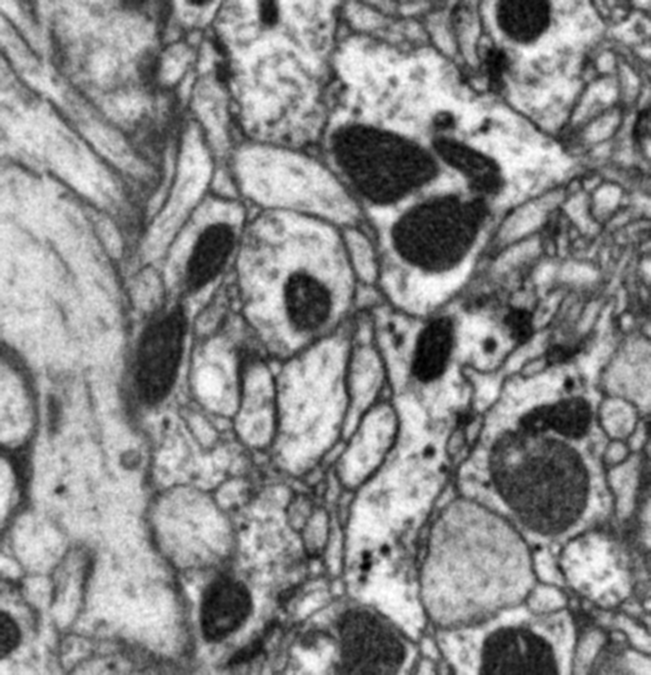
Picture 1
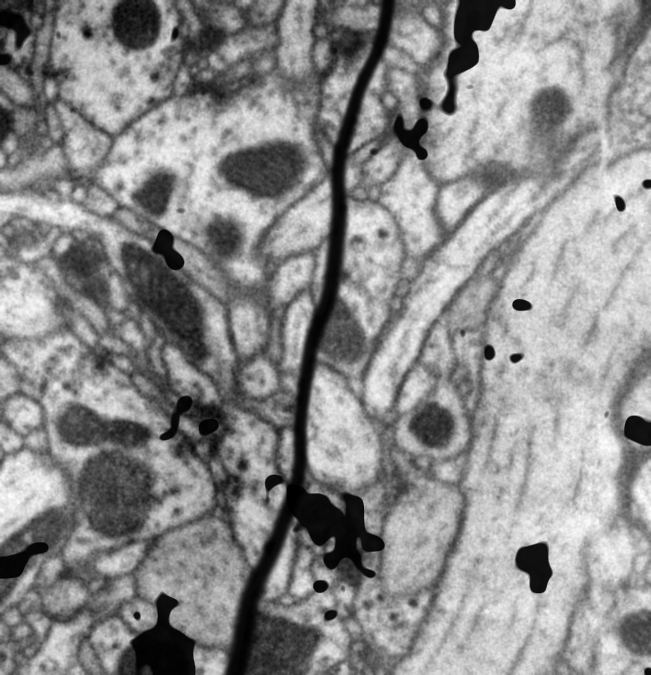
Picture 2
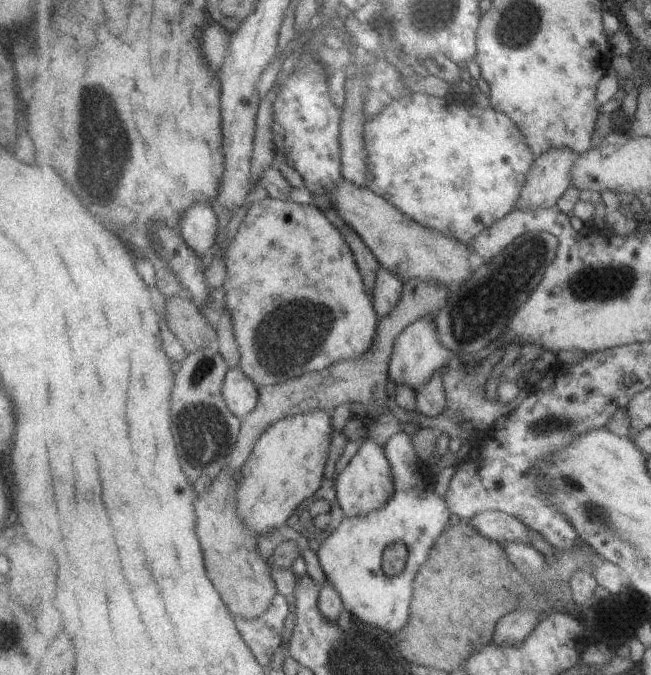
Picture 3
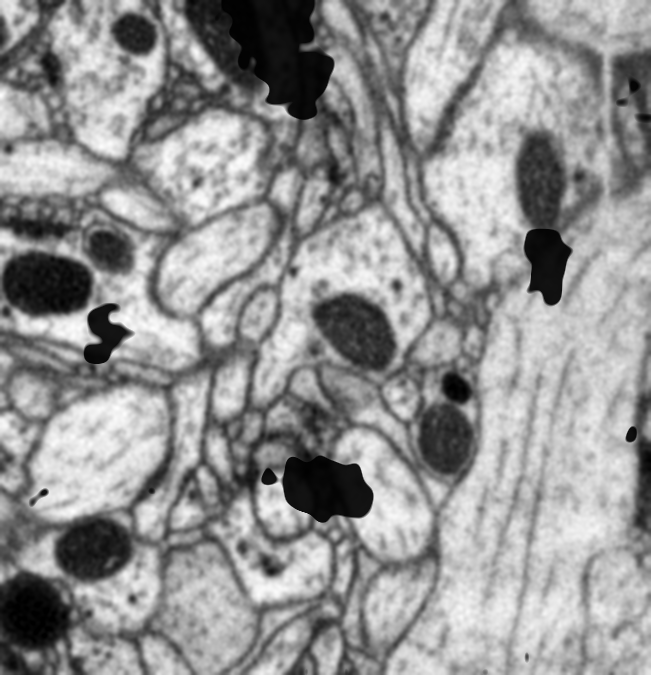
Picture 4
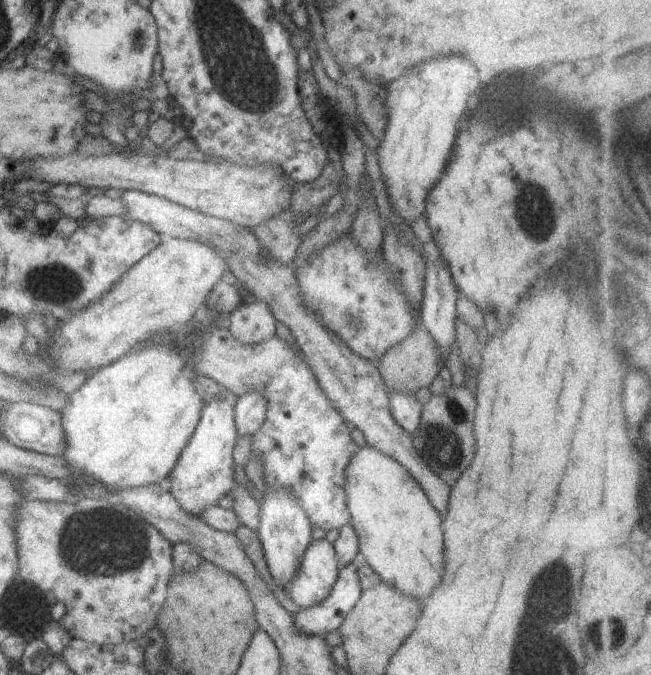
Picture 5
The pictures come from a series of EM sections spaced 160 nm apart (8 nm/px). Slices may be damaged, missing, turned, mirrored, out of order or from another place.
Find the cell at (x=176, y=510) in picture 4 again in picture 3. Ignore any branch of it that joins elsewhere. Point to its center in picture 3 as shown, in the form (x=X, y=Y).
(x=499, y=527)

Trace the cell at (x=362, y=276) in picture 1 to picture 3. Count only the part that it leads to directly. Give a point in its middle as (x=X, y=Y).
(x=387, y=289)

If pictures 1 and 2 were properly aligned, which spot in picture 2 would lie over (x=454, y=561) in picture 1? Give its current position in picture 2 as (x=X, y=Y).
(x=219, y=566)

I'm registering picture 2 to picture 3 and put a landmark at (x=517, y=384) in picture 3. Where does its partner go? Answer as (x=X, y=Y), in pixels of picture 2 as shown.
(x=141, y=386)

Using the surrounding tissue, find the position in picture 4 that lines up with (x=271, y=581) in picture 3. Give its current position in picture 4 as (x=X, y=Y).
(x=379, y=581)

